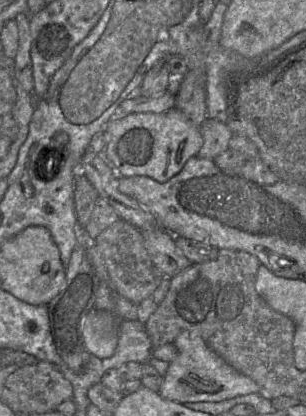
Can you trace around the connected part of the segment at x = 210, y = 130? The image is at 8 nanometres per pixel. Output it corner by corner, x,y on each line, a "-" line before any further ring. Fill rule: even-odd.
206,117
200,126
203,144
198,157
214,159
217,155
229,148
232,131
223,121

